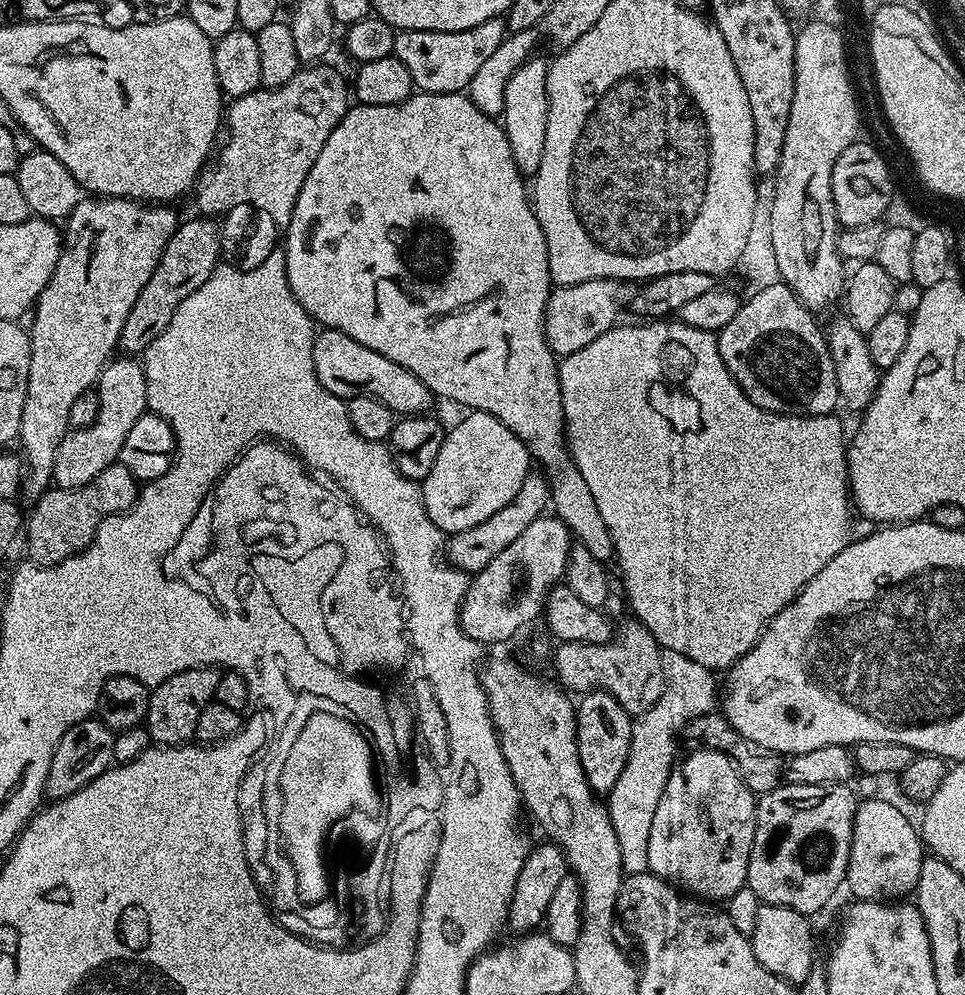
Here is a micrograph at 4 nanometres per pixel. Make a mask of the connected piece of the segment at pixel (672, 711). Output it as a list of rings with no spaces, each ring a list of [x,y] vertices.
[[[663,649],[660,657],[664,671],[664,689],[655,706],[633,719],[626,766],[606,796],[614,834],[618,834],[618,848],[622,850],[624,871],[628,874],[648,871],[650,825],[654,822],[658,802],[662,802],[662,790],[666,790],[666,782],[678,760],[676,740],[678,744],[678,737],[684,728],[696,718],[702,718],[707,712],[713,711],[718,704],[717,673],[713,669],[686,658],[686,654],[678,654],[678,650]]]

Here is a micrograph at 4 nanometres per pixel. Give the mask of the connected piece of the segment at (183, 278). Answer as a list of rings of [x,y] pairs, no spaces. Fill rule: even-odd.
[[[195,218],[188,220],[177,227],[176,232],[170,238],[166,250],[162,250],[162,258],[158,266],[154,266],[154,274],[150,274],[150,282],[142,286],[142,294],[134,301],[130,314],[122,325],[122,334],[118,345],[119,351],[124,354],[142,354],[166,330],[170,318],[206,282],[212,277],[212,271],[221,263],[222,257],[222,228],[215,219]]]

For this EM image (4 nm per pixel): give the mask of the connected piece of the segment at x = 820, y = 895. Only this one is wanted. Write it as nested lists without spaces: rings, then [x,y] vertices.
[[[844,782],[826,786],[781,783],[779,788],[756,801],[754,846],[750,850],[746,887],[758,894],[761,904],[786,906],[805,914],[820,912],[832,900],[832,895],[845,883],[851,852],[852,831],[858,797]]]

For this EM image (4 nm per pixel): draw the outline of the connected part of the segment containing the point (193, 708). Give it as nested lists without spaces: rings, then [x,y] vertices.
[[[216,666],[191,668],[175,672],[161,684],[155,685],[148,698],[146,721],[146,729],[151,736],[151,743],[156,746],[189,743],[196,734],[198,714],[202,714],[202,710],[207,704],[213,703],[221,675],[221,669]]]

